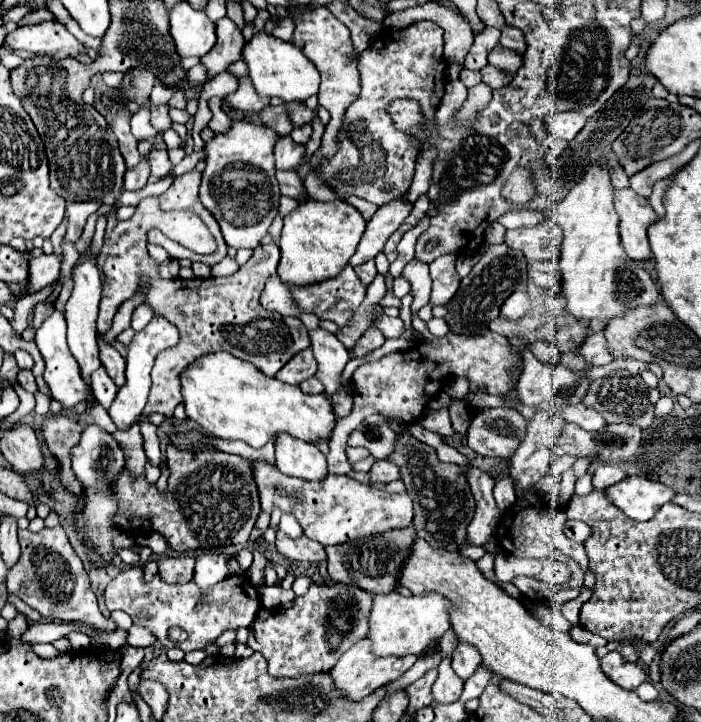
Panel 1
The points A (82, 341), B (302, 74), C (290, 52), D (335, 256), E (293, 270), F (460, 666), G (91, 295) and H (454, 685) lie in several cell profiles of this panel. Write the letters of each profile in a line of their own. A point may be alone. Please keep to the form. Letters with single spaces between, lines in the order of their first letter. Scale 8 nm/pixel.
A G
B C
D E
F
H

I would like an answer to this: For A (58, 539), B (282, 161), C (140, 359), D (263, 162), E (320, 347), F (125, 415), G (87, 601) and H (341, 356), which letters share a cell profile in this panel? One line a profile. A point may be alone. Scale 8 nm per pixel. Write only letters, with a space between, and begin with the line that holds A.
A G
B
C F
D
E H

